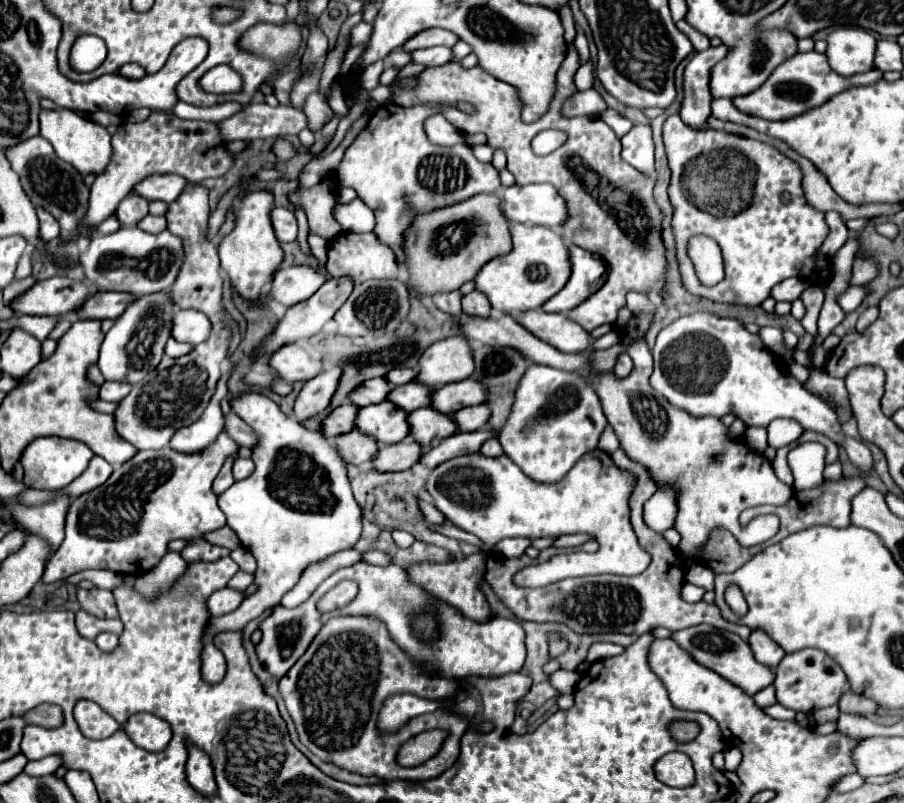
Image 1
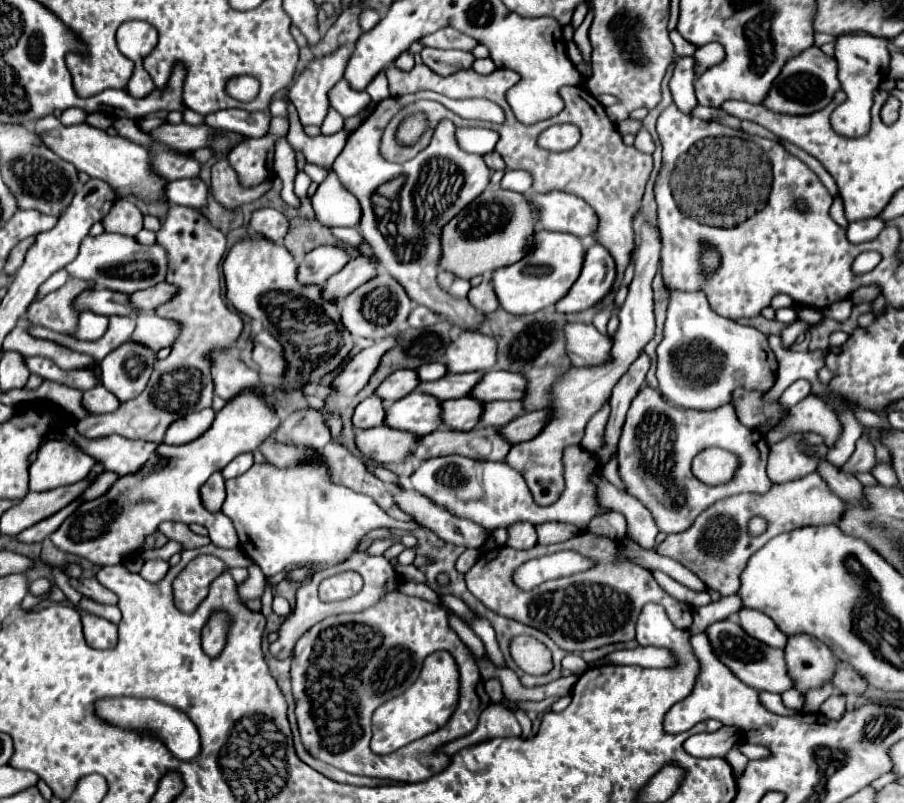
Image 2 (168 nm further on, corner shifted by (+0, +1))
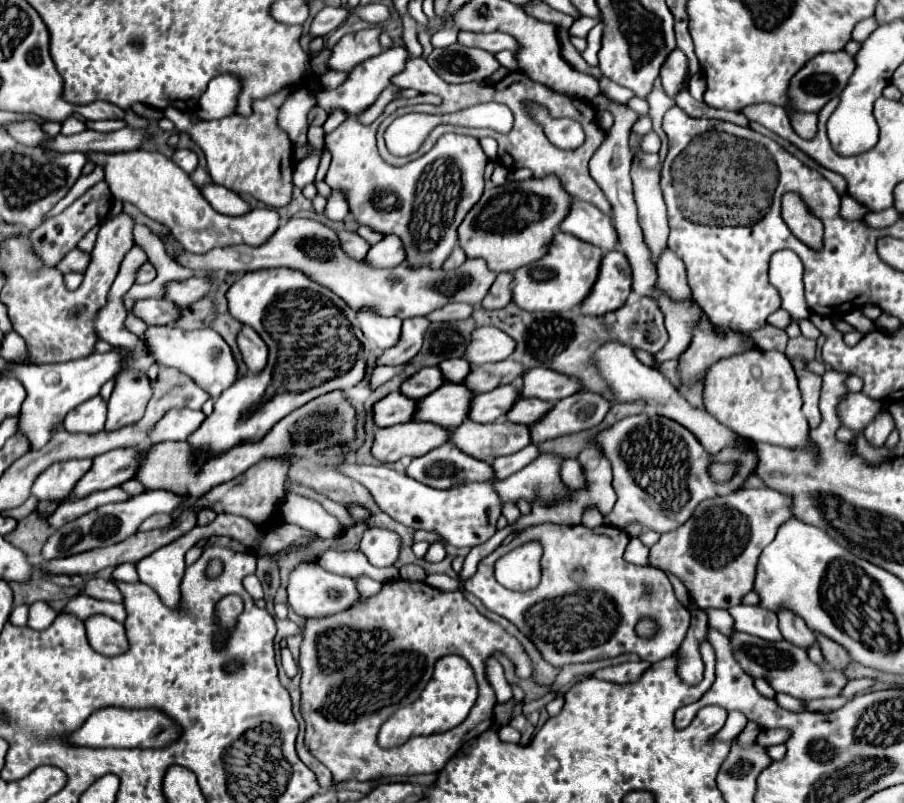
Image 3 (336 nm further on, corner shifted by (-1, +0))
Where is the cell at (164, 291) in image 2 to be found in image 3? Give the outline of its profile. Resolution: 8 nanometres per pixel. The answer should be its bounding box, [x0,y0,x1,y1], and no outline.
[166,277,212,307]

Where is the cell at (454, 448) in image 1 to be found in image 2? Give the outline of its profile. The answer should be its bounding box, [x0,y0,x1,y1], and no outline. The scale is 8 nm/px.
[499,410,549,444]

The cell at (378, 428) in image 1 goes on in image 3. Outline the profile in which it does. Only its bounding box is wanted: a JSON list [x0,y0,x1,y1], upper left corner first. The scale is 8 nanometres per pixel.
[416,383,474,427]

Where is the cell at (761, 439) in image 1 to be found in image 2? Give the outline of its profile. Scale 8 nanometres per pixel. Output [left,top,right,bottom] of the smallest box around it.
[779,379,810,410]

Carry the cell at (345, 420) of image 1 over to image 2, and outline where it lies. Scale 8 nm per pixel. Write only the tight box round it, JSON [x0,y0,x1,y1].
[351,396,385,428]

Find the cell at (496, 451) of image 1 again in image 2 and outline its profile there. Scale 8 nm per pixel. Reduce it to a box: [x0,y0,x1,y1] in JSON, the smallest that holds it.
[413,426,511,460]

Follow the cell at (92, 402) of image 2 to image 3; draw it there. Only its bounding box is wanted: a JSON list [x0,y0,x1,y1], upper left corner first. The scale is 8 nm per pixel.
[62,395,106,435]

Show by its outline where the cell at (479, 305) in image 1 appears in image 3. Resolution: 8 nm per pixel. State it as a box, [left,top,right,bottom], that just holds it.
[484,273,514,309]

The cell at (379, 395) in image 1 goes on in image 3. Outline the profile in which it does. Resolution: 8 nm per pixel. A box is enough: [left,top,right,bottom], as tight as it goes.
[400,367,446,399]

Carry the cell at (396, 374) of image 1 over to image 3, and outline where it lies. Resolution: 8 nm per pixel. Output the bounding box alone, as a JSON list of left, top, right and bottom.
[440,357,472,383]

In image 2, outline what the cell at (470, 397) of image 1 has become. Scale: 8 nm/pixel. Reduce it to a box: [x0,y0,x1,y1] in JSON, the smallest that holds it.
[469,370,523,402]

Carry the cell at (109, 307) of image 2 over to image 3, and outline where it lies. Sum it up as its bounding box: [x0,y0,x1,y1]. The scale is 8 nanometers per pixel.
[132,299,180,325]

